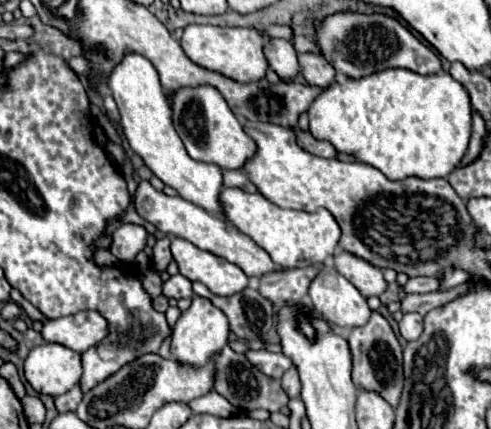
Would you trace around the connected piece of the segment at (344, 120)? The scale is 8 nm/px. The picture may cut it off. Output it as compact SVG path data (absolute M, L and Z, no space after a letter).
M388 68L364 78L348 78L344 84L332 84L310 104L310 132L316 140L330 142L336 152L350 154L360 162L378 168L390 180L406 178L444 178L462 160L470 140L470 96L448 72L420 76L404 68Z

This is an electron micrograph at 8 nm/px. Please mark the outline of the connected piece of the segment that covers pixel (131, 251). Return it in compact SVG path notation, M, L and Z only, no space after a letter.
M122 224L112 234L112 254L120 262L132 262L136 254L146 246L146 230L138 224Z

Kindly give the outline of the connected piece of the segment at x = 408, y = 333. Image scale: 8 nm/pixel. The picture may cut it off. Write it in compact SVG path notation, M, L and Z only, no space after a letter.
M416 312L404 314L398 326L400 326L400 334L404 340L416 340L422 334L422 316Z

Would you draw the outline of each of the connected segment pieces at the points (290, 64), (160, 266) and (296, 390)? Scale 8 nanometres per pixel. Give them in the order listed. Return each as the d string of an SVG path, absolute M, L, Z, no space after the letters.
M272 38L268 46L264 48L264 54L270 62L270 68L286 82L294 80L296 74L300 74L298 68L298 52L294 50L294 44L290 40Z
M162 238L156 242L156 246L152 248L152 270L156 274L162 274L166 270L166 266L170 264L172 260L172 254L170 254L170 240L168 238Z
M294 366L284 372L284 376L282 376L280 382L282 382L282 388L286 390L286 394L288 394L290 398L300 396L300 392L302 392L302 382L298 380L298 370L296 370Z

